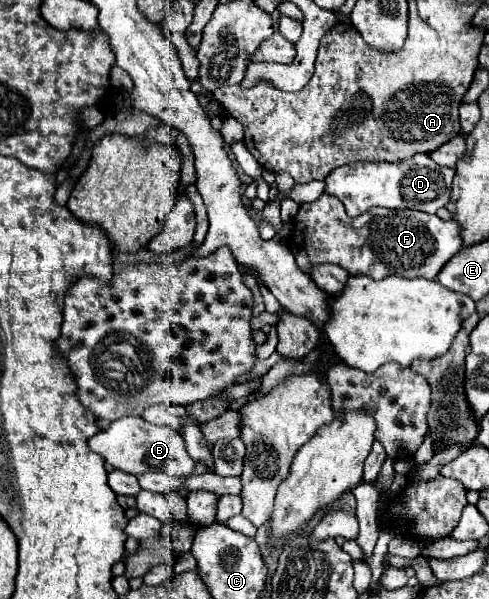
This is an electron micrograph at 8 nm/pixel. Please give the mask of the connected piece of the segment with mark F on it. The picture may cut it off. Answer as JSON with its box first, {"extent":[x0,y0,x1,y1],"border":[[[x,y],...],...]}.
{"extent":[292,194,462,280],"border":[[[322,194],[310,204],[300,204],[294,218],[292,250],[300,270],[310,272],[312,264],[344,264],[350,274],[366,274],[374,280],[386,276],[426,278],[434,280],[442,266],[462,248],[460,228],[452,220],[442,220],[436,214],[418,210],[370,208],[356,218],[346,216],[342,202]]]}

